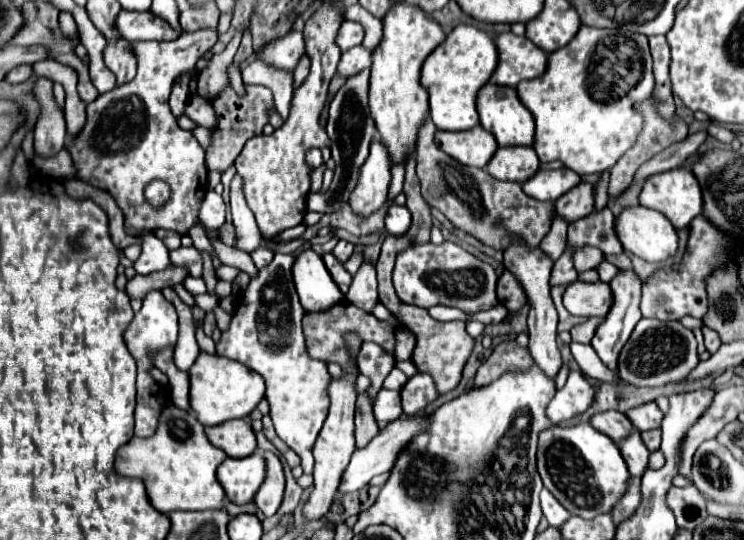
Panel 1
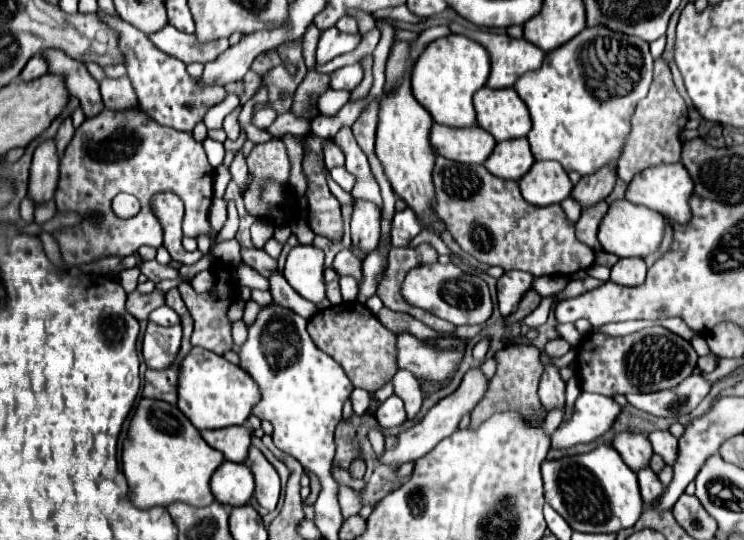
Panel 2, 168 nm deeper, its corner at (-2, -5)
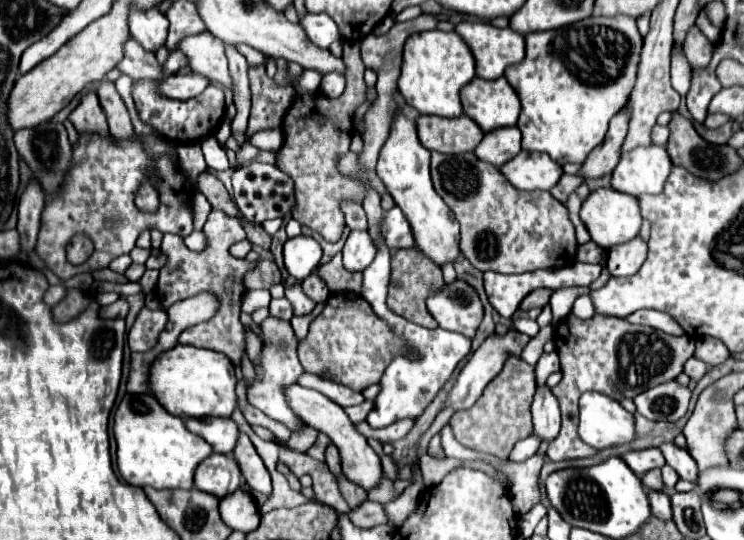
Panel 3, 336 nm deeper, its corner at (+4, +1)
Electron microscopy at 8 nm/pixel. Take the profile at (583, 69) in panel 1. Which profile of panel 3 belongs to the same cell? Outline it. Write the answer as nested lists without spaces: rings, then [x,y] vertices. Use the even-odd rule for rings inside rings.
[[[590,16],[576,24],[550,32],[546,30],[542,34],[526,34],[524,38],[526,58],[518,66],[510,66],[504,74],[522,102],[522,112],[518,118],[522,150],[546,152],[560,166],[566,162],[582,164],[582,160],[604,140],[608,122],[626,106],[634,88],[642,50],[642,36],[636,28],[636,20],[626,16]]]

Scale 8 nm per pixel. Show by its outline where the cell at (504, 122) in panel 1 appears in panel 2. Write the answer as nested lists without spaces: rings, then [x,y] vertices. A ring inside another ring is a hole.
[[[484,86],[474,96],[474,108],[478,126],[490,132],[496,142],[522,138],[532,128],[528,108],[514,88],[492,90]]]

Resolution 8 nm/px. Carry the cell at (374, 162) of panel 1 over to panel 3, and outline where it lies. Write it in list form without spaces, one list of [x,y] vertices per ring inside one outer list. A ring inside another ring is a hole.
[[[352,230],[344,244],[344,266],[352,272],[364,270],[376,256],[376,246],[366,230]]]

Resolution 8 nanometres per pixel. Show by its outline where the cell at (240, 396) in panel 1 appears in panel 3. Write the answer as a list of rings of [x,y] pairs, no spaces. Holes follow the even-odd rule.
[[[178,344],[166,354],[160,354],[150,372],[152,394],[174,416],[206,418],[206,416],[230,416],[238,406],[234,364],[222,352],[196,348],[190,344]]]

